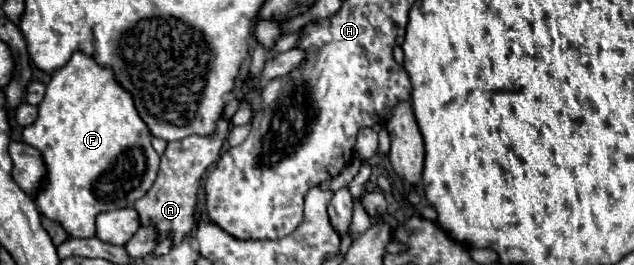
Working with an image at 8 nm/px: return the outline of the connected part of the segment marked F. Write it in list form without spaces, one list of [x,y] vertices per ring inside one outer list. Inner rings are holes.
[[[73,52],[69,62],[59,68],[51,82],[43,102],[39,104],[39,118],[23,128],[23,142],[35,146],[47,164],[47,178],[39,190],[37,208],[59,222],[73,238],[95,236],[95,216],[109,210],[129,208],[135,200],[147,194],[159,172],[159,154],[151,146],[151,132],[141,120],[133,96],[115,80],[115,74],[107,66],[99,66],[91,56]]]

